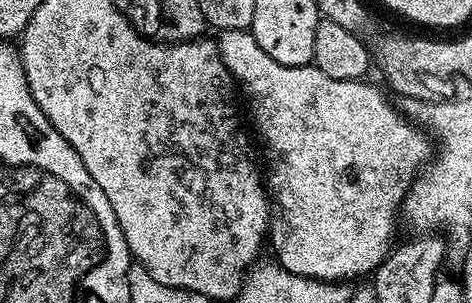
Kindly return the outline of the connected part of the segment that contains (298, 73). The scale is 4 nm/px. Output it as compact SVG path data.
M241 29L220 31L217 35L217 42L221 61L225 61L225 69L229 69L231 78L241 88L242 94L243 91L247 94L247 99L251 102L251 115L255 118L255 127L259 130L260 137L267 142L267 159L271 164L265 167L265 186L273 208L269 228L269 247L275 250L274 262L281 264L284 271L294 275L300 275L306 279L320 279L332 285L359 279L362 275L370 276L392 250L391 238L395 235L395 214L397 216L400 214L407 190L412 183L416 182L417 176L428 166L429 160L432 158L433 146L431 147L432 140L429 138L428 132L416 126L398 106L394 107L373 84L367 83L368 81L357 79L337 81L333 77L325 77L325 73L321 73L321 69L317 69L314 65L310 67L281 65L277 61L273 61L273 57L269 57L269 53L265 53L265 49L261 49L261 45L257 45L257 41L250 31Z

